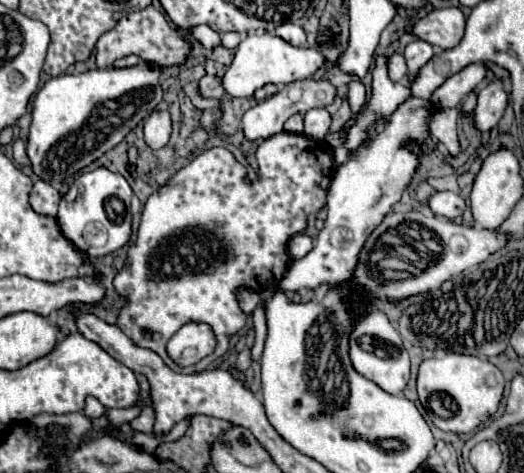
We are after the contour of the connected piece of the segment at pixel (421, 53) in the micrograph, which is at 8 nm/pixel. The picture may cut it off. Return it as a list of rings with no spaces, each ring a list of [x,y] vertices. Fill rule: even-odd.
[[[415,39],[405,47],[403,57],[407,61],[408,76],[411,82],[415,79],[419,69],[433,57],[433,47],[423,39]]]

